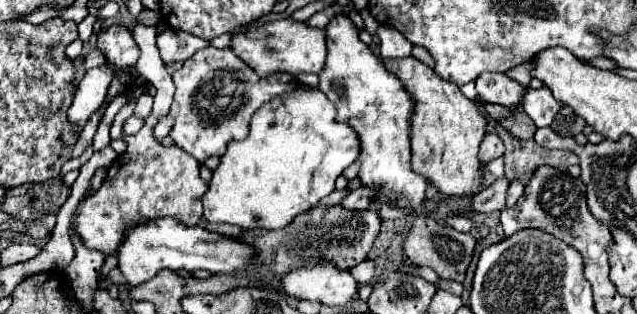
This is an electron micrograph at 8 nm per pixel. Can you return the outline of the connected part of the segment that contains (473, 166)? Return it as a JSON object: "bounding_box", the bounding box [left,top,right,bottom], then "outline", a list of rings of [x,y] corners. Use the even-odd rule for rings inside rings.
{"bounding_box":[384,57,486,199],"outline":[[[414,57],[384,61],[384,67],[404,83],[414,101],[412,169],[428,177],[428,183],[444,197],[462,199],[476,195],[484,179],[478,147],[486,133],[486,117],[480,113],[478,103],[466,99],[458,85],[440,79],[428,65]]]}

